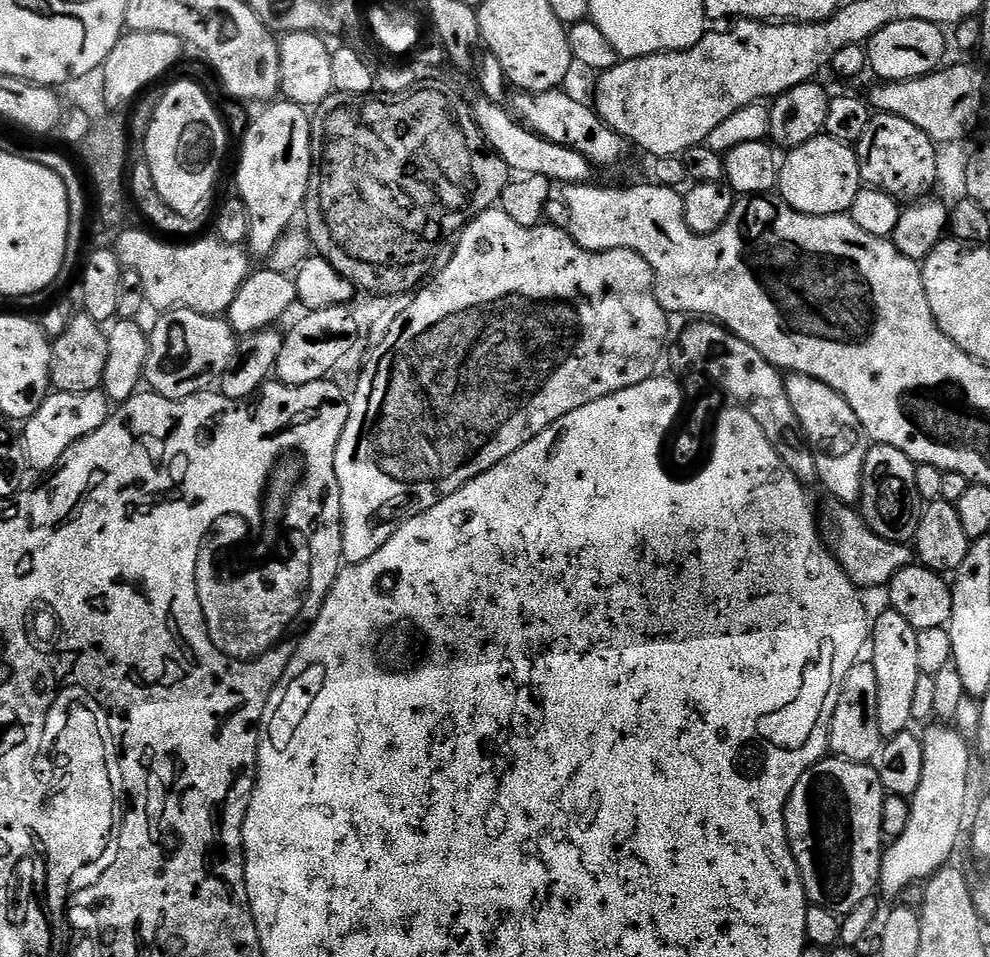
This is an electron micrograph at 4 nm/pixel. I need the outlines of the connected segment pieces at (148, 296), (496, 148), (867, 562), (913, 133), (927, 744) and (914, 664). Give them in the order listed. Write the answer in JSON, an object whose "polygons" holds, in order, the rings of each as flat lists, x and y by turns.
{"polygons":[[[124,230,114,243,114,251,120,257,121,265,141,278,147,307,156,310,189,308,203,316,220,316,227,313,234,294,247,282,250,275,250,256,243,247,223,244,219,238,200,240,197,244,180,242,175,248,163,244,151,231,128,232]],[[504,110,501,116,487,116,484,112,476,112,474,116,478,130,484,135,485,145,496,153,506,166,521,177,542,175,544,178,560,186,569,184,586,184,593,179,594,166,582,156,566,146,558,146,554,142,544,140,538,133,525,128,509,111]],[[839,502,831,506,832,512,826,513,819,521,820,534,832,557,842,566,842,570,857,589,883,589,902,570,913,567,914,552,908,544,895,544,874,534,874,530,870,530,870,526,855,507]],[[889,112,873,115,854,147,861,185,882,190,896,201,923,200,936,184,937,145,914,122,906,122,906,118,891,116]],[[932,722,922,732,920,745,922,746,922,780,918,782,918,790,912,797,908,808,908,821,900,832,896,841,889,843,882,853,880,862,879,891,885,892,890,898,896,898,899,893,910,886,911,883,927,882,930,877,945,867,952,856,952,850,959,838,962,838,960,823,962,822,962,806,965,805,966,780,968,763,974,757,973,749,968,749,969,744,965,737,952,726,944,722]],[[885,610,880,617,873,619,870,624,870,662,874,666,874,674,878,674,878,730,881,737,897,736,900,732,909,731,912,719,912,703,914,689,918,686,918,678,921,676,918,666,918,638,916,629,902,618,902,614,891,610]]]}

